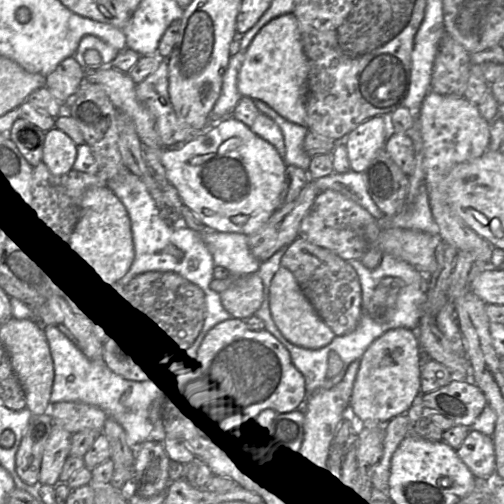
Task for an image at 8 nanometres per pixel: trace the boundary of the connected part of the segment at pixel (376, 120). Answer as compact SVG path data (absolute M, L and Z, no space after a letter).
M374 116L353 129L344 140L350 170L362 173L386 141L385 119Z

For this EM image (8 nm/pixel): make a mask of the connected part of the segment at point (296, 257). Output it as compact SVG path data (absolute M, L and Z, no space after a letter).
M298 237L286 247L280 262L292 273L316 313L336 336L356 329L362 316L361 285L356 271L347 260Z

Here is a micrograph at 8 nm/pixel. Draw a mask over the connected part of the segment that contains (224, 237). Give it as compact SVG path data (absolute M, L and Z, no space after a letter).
M216 231L201 234L201 239L211 253L215 266L226 268L233 276L253 274L258 271L260 262L251 254L246 235Z

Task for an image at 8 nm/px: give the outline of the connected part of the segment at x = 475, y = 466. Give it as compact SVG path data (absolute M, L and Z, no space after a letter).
M471 430L456 453L476 479L493 480L495 450L491 436Z

